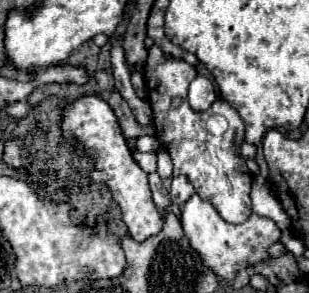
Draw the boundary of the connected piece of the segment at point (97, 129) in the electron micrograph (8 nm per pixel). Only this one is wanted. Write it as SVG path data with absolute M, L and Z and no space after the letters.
M96 95L80 97L76 103L66 107L62 131L68 137L76 137L78 141L84 141L84 147L92 151L96 159L96 169L92 177L94 181L104 181L114 191L114 199L122 207L122 219L128 227L128 235L134 239L150 239L158 235L162 231L164 219L152 201L148 175L134 161L132 151L126 145L126 137L122 135L122 129L120 129L112 107Z

